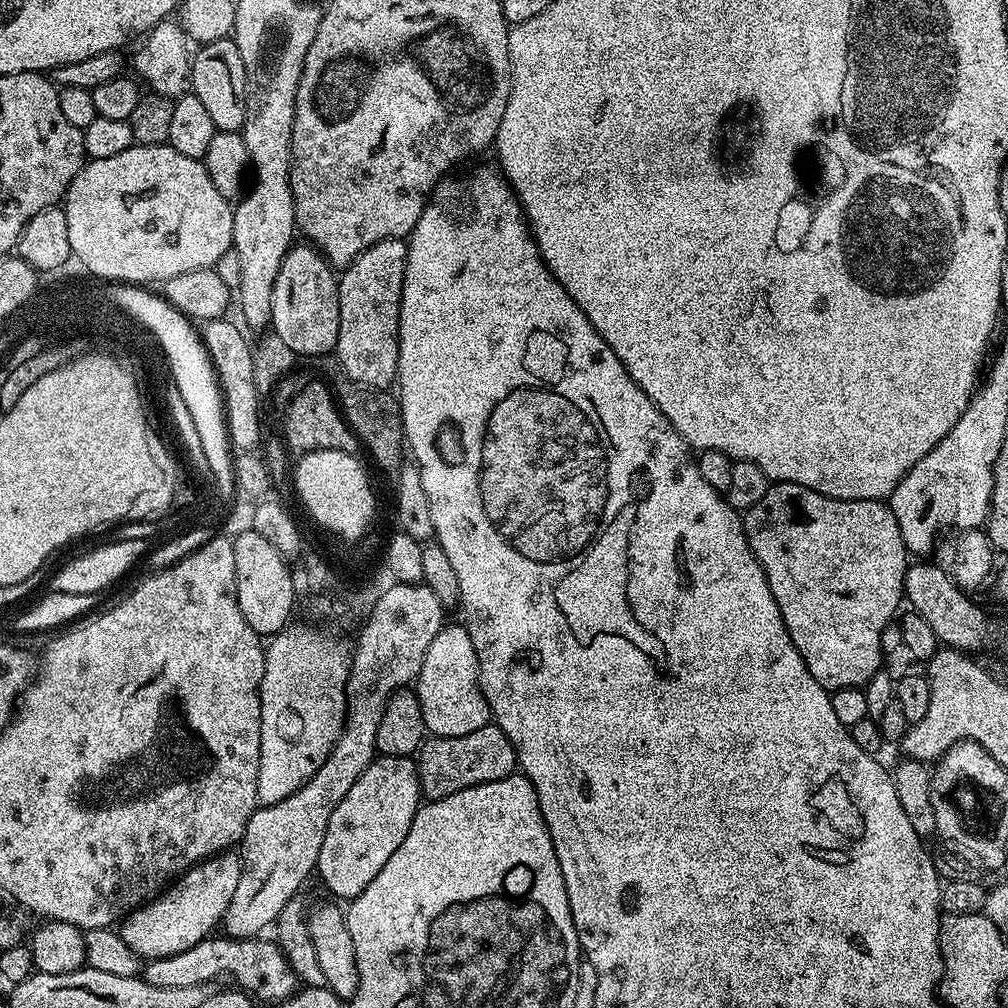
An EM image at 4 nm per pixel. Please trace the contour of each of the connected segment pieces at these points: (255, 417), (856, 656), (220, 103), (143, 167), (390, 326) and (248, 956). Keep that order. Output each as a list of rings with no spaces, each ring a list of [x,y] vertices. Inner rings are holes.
[[[229,318],[207,321],[202,328],[202,339],[224,394],[224,415],[228,417],[228,438],[236,450],[252,450],[260,440],[261,392],[255,388],[253,341],[244,337],[245,329]]]
[[[773,483],[768,493],[753,508],[743,513],[744,533],[748,539],[750,550],[755,554],[757,562],[766,574],[766,582],[770,586],[770,594],[774,594],[774,602],[778,602],[778,610],[782,614],[782,622],[786,622],[786,630],[798,650],[802,654],[802,662],[806,662],[806,670],[814,674],[814,682],[818,686],[835,690],[838,688],[858,688],[867,685],[867,680],[880,668],[882,653],[882,626],[886,626],[893,619],[896,611],[899,613],[900,600],[905,599],[904,579],[908,573],[910,553],[902,542],[902,530],[898,530],[898,522],[894,518],[891,507],[882,500],[839,500],[818,494],[806,486],[797,484]]]
[[[235,39],[210,42],[195,49],[191,57],[190,92],[202,102],[218,132],[240,132],[246,118],[246,70]]]
[[[167,142],[162,144],[133,143],[131,148],[122,150],[122,154],[114,154],[111,158],[88,160],[74,178],[74,182],[70,182],[62,207],[66,214],[66,230],[70,230],[72,252],[87,263],[87,269],[93,277],[101,276],[104,282],[123,282],[141,286],[151,285],[153,283],[151,280],[163,282],[178,274],[186,274],[190,270],[202,270],[215,266],[218,258],[222,258],[222,254],[226,254],[226,250],[232,247],[233,205],[222,194],[218,194],[214,182],[210,182],[210,174],[206,170],[203,159],[195,160],[186,154],[178,154],[178,150],[174,150]]]
[[[393,238],[370,246],[339,273],[336,289],[340,317],[334,355],[340,360],[345,375],[355,384],[387,389],[397,383],[398,326],[407,261],[407,243]]]
[[[213,935],[209,939],[190,946],[190,950],[182,950],[173,956],[160,956],[157,960],[147,961],[143,965],[145,968],[142,972],[142,979],[150,986],[181,989],[182,986],[220,982],[223,976],[229,976],[236,983],[233,985],[239,991],[257,1001],[283,1002],[296,995],[298,981],[290,962],[286,962],[279,944],[271,939],[264,940],[265,938],[234,940],[219,935]]]

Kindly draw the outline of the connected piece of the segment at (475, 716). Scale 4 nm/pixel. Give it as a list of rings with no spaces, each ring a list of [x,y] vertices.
[[[445,623],[426,658],[422,662],[420,675],[414,681],[414,691],[422,706],[425,729],[433,737],[461,736],[482,730],[492,720],[492,711],[480,689],[480,663],[474,654],[474,642],[463,623]]]

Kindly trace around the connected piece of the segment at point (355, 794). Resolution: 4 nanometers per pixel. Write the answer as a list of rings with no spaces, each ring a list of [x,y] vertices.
[[[381,756],[350,786],[346,798],[334,806],[322,850],[318,854],[316,872],[320,880],[344,902],[351,902],[374,878],[378,870],[390,862],[390,854],[402,846],[402,838],[414,822],[414,814],[422,803],[420,769],[412,756]]]

